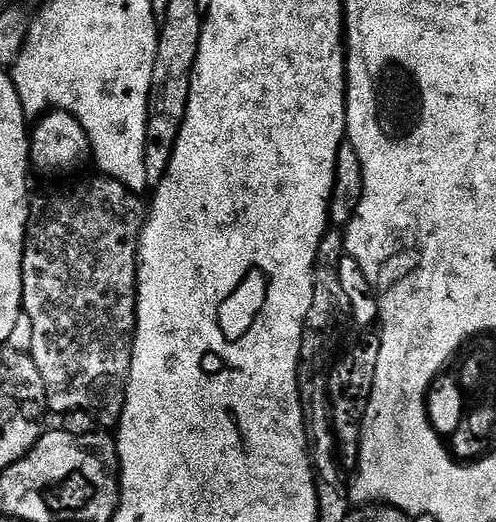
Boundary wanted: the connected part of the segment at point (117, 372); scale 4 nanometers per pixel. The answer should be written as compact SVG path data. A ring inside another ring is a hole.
M95 175L96 177L88 177L85 181L76 181L73 185L68 185L65 189L56 189L53 193L44 193L41 197L33 196L28 207L28 236L24 239L24 274L22 275L22 283L24 284L24 307L23 316L30 319L30 323L34 327L34 339L32 340L32 348L30 350L34 363L38 367L38 375L42 375L42 383L44 384L44 394L48 400L47 408L52 409L57 415L63 415L70 411L86 411L93 419L96 420L97 426L108 427L104 425L119 426L120 416L128 403L128 380L130 379L130 371L134 368L134 354L132 352L132 340L136 334L136 266L140 260L140 233L144 230L144 219L146 216L146 205L140 202L141 198L137 194L120 181L115 181L113 177L103 175Z

